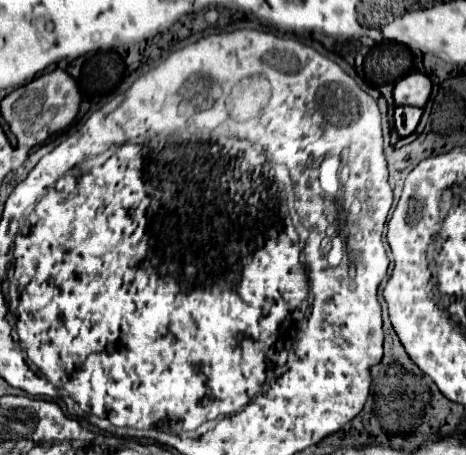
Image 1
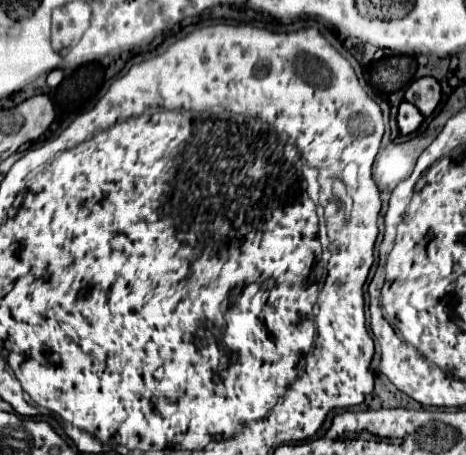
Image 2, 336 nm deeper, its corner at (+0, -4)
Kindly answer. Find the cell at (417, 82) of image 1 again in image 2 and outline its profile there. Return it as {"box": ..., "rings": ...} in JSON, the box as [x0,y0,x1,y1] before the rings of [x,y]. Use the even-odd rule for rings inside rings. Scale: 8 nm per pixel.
{"box":[404,76,440,116],"rings":[[[430,76],[420,78],[408,86],[404,100],[414,104],[424,116],[430,116],[440,102],[440,84]]]}

